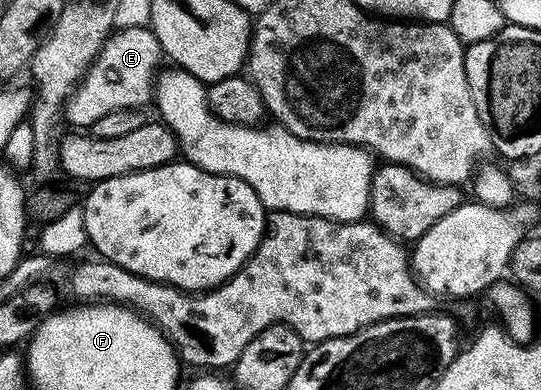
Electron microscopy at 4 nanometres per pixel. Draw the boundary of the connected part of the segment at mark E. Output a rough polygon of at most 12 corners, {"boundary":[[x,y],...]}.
{"boundary":[[152,28],[116,29],[66,100],[89,130],[154,99],[163,53]]}

